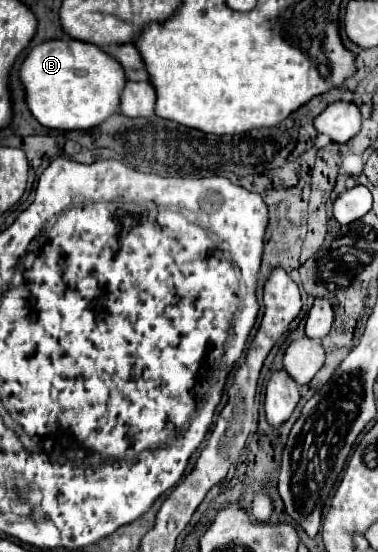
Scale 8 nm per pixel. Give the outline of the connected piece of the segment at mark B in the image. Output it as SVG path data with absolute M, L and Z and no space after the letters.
M54 39L54 41L34 45L18 69L18 79L24 85L26 105L32 117L40 125L48 129L58 129L58 131L80 131L80 129L98 127L110 115L118 113L120 93L122 93L122 87L126 85L124 71L116 59L106 55L100 47L92 43L80 43L76 39Z

